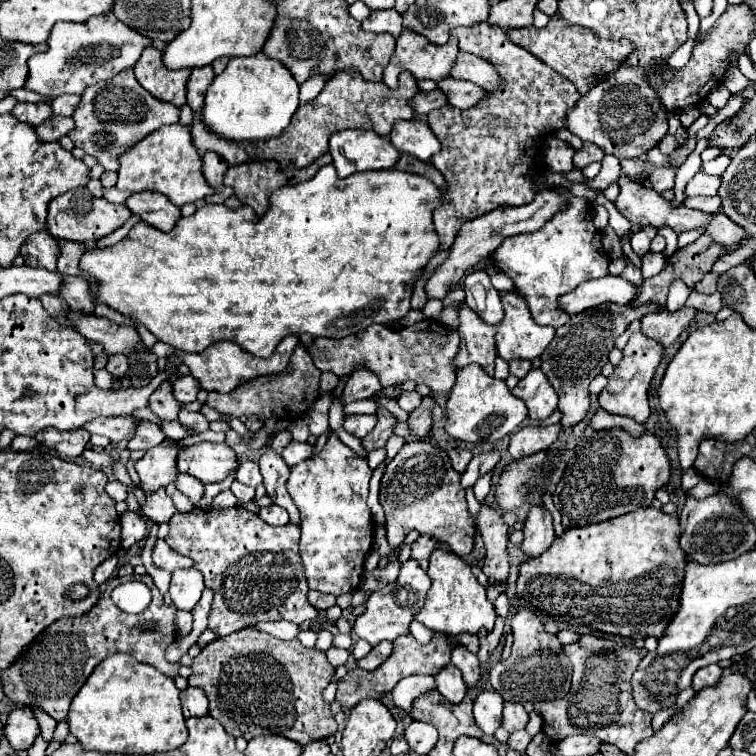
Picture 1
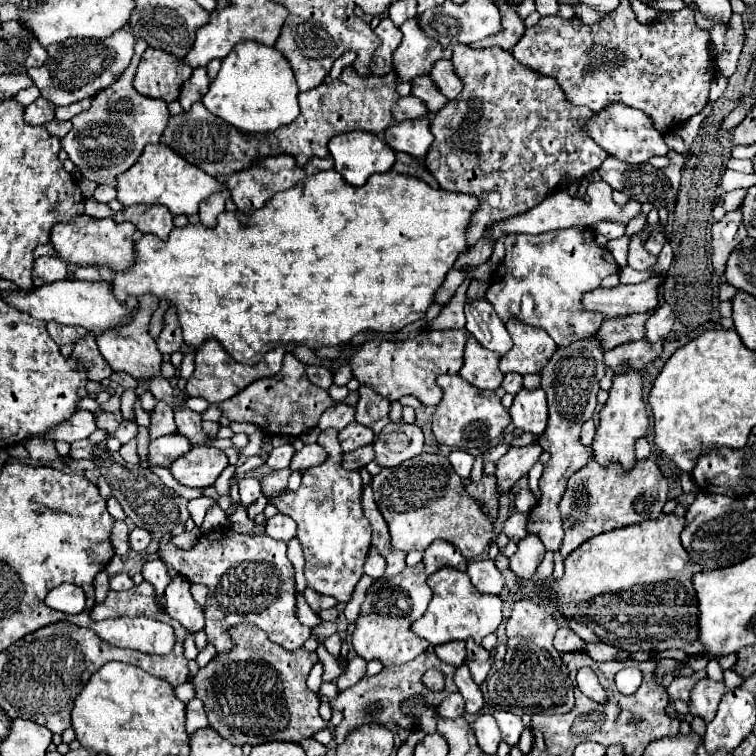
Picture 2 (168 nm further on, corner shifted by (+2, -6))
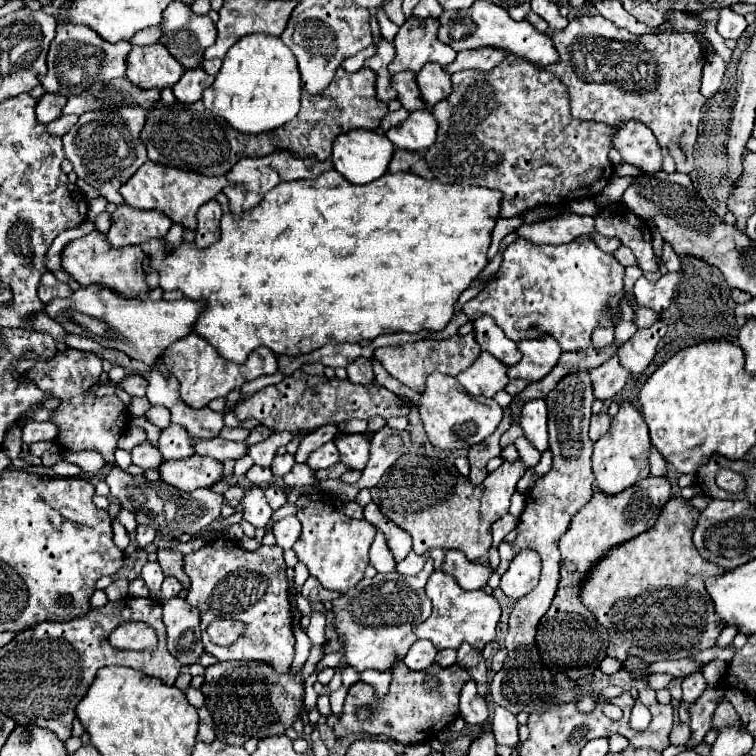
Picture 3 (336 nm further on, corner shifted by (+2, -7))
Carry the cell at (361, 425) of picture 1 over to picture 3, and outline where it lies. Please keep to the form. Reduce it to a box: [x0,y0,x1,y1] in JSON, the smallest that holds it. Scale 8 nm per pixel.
[335,434,369,470]

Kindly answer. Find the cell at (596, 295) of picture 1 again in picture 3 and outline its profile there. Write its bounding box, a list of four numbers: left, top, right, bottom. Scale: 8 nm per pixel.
[635,272,679,314]

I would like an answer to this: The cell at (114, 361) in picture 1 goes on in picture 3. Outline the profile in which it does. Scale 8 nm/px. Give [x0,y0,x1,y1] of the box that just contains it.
[117,376,147,396]

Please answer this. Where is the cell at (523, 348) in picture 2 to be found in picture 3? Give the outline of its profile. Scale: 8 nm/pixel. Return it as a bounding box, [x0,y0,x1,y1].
[507,336,561,382]

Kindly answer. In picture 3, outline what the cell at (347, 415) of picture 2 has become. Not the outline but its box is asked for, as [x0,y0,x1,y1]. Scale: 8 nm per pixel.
[295,422,339,462]

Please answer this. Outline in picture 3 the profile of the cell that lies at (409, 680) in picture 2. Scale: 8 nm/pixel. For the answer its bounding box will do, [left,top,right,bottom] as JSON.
[333,662,469,744]

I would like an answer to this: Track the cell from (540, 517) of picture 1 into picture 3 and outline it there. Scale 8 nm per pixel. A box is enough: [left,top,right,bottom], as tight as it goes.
[501,550,539,600]

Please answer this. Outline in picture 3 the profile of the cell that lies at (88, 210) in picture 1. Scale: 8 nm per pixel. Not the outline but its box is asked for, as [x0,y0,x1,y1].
[61,230,147,298]

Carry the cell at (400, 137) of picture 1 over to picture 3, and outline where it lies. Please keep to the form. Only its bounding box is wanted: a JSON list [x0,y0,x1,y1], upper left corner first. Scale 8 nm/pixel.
[385,110,437,152]

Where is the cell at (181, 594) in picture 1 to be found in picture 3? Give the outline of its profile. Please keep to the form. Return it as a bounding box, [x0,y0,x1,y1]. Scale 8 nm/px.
[163,598,203,664]

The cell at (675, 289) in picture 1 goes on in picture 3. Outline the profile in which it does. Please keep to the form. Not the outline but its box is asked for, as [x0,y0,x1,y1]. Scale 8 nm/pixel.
[617,318,667,374]

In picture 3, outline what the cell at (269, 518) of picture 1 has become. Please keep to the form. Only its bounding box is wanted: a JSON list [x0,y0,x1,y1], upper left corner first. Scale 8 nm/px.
[273,516,301,550]

